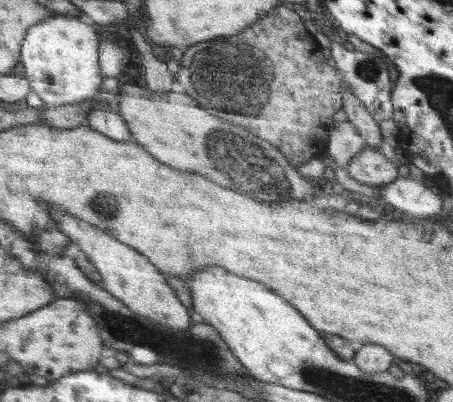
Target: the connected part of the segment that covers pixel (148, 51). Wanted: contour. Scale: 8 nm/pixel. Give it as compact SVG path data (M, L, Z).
M131 26L131 41L141 54L143 67L145 67L146 89L153 93L171 92L174 77L167 69L166 63L157 59L153 54L153 48L145 41L143 35Z

